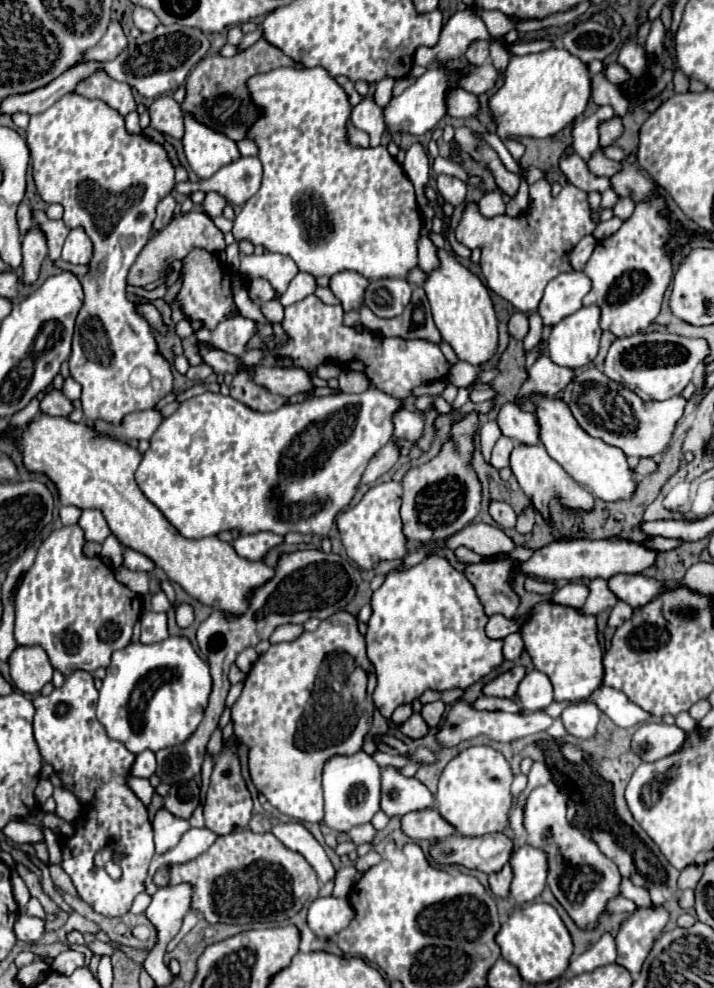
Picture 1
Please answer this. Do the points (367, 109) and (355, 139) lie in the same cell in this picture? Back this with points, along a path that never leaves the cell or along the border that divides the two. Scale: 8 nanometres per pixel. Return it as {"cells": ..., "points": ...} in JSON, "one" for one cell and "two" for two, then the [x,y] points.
{"cells":"two","points":[[350,118],[352,119],[353,125],[355,125],[357,129],[362,129],[363,131],[365,131],[365,133],[369,134],[370,146]]}

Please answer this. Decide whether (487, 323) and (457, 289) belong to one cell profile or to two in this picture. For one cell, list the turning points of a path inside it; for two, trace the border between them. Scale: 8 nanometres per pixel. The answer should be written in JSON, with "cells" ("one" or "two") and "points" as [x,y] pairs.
{"cells":"one","points":[[488,311],[473,308]]}

